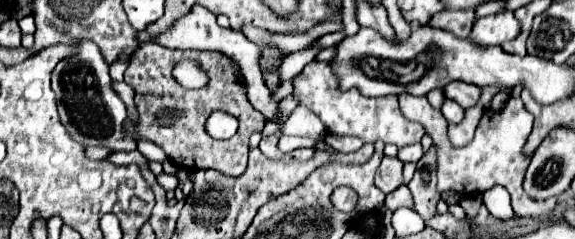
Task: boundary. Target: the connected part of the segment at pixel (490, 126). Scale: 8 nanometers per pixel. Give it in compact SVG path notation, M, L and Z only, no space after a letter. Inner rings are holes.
M402 93L400 109L406 119L422 123L426 129L426 135L430 135L434 141L440 193L456 191L460 195L470 195L470 193L484 193L486 189L492 189L494 185L502 185L504 189L508 189L512 197L512 209L518 217L538 217L554 209L556 199L534 201L522 189L522 181L530 165L530 157L522 157L522 149L532 131L532 115L524 109L520 97L510 97L502 111L486 109L484 117L478 123L472 143L468 143L466 147L458 147L458 149L454 149L454 145L450 143L446 135L448 121L442 117L440 109L432 109L428 105L426 97L414 97L414 95Z

